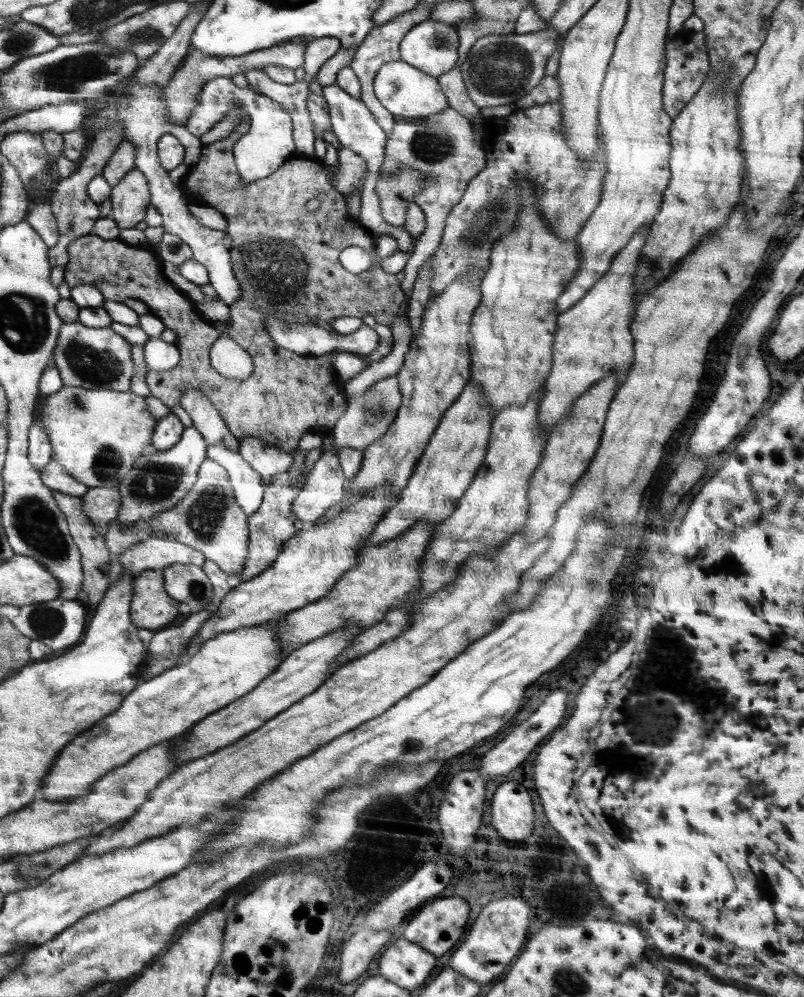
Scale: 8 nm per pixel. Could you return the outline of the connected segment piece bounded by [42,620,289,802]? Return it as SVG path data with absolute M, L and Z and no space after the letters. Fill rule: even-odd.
M278 621L218 634L194 650L186 663L141 682L138 690L122 702L122 708L109 714L106 722L98 722L90 734L82 734L78 742L70 742L74 746L58 758L58 766L50 770L50 778L42 784L44 799L63 802L86 796L91 784L113 768L127 764L146 749L179 737L195 722L251 693L289 653L278 639Z

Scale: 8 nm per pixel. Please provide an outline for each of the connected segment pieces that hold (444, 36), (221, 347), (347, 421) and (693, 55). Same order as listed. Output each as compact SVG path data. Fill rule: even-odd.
M428 19L404 35L399 49L404 62L438 78L456 64L459 36L451 24Z
M226 333L217 338L208 353L212 368L237 383L245 383L254 370L250 354Z
M391 376L374 383L359 397L348 397L345 413L336 422L333 433L334 448L355 448L364 450L378 437L386 434L390 425L397 418L401 405L401 392L397 376Z
M680 30L665 44L666 66L663 82L663 109L670 118L676 118L680 111L693 99L710 70L706 48L705 32Z

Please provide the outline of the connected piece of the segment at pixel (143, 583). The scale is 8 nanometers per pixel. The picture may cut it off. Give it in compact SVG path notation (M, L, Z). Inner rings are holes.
M162 570L142 571L133 584L132 622L138 629L168 627L178 614L179 602L165 589Z

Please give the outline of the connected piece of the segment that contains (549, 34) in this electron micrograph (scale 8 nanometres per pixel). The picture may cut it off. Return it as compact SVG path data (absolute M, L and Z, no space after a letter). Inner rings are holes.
M552 26L544 30L507 35L490 34L479 38L460 66L471 101L479 108L512 104L526 96L545 77L545 66L556 48L556 40L564 35Z

